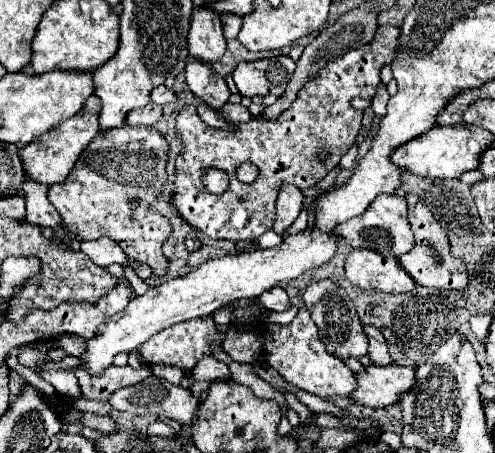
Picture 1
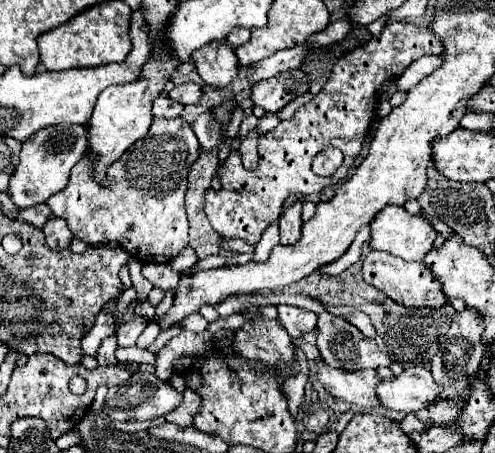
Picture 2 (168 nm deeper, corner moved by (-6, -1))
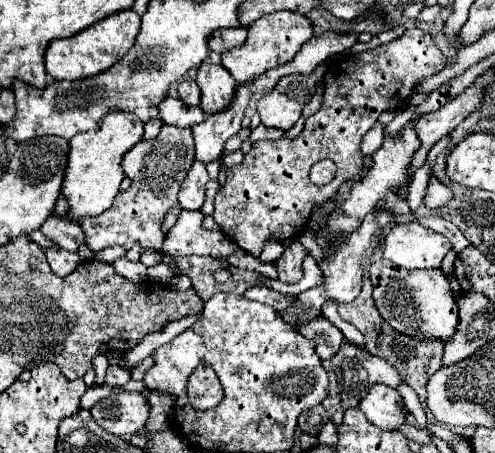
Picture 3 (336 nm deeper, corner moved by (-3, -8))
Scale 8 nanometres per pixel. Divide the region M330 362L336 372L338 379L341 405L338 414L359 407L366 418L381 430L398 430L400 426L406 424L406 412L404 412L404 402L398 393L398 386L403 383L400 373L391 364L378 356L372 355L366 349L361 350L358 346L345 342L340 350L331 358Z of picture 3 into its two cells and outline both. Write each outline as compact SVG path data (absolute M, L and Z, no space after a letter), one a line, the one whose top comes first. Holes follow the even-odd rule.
M347 341L340 347L337 354L331 358L330 362L332 362L338 384L340 384L342 407L337 410L338 414L342 414L342 412L350 408L359 407L361 400L367 395L371 386L375 386L375 384L385 384L389 388L396 389L403 383L400 373L391 364L388 364L386 360L372 355L366 349L361 350L358 346L354 346L354 344L350 344Z
M385 384L371 386L369 392L361 400L359 408L366 418L381 430L398 430L406 424L404 402L398 390Z

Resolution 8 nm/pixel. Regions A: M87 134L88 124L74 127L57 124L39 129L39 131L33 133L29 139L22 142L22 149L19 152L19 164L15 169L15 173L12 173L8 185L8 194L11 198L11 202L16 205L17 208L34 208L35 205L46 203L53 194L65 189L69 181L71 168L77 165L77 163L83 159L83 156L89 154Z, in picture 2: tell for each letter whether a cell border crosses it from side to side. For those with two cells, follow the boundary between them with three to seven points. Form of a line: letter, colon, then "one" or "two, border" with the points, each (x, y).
A: one

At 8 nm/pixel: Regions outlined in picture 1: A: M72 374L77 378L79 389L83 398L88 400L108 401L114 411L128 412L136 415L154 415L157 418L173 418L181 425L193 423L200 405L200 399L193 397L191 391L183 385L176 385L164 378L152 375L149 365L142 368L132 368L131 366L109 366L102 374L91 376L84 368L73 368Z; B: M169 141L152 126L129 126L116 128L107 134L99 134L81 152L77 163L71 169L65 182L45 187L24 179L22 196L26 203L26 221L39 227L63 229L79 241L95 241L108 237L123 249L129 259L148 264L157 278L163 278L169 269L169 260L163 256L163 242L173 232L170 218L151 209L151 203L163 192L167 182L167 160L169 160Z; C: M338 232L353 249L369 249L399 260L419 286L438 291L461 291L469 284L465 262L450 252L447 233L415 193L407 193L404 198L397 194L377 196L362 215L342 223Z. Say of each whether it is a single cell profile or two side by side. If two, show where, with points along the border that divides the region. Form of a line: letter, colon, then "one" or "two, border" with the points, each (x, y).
A: two, border (152, 375), (148, 375), (135, 383), (119, 387), (108, 398), (108, 401)
B: two, border (48, 187), (47, 199), (59, 214), (63, 224), (70, 230), (73, 230), (82, 240)
C: two, border (404, 198), (409, 226), (414, 237), (414, 245), (410, 250), (395, 258)

